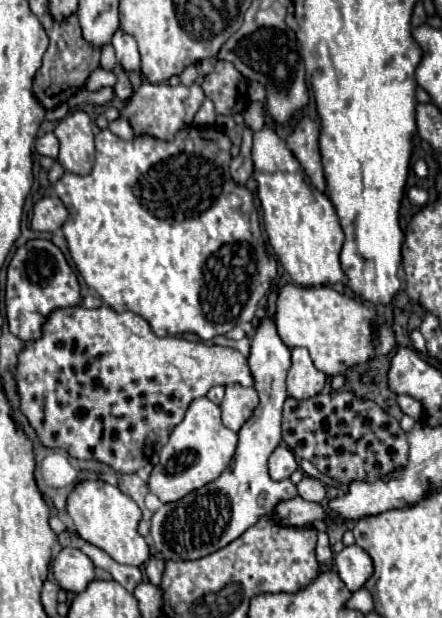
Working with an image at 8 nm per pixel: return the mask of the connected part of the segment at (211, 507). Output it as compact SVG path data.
M266 317L256 327L252 337L252 349L248 365L254 375L254 389L260 395L260 405L254 415L238 431L236 453L226 471L212 483L188 493L186 497L162 505L152 515L150 535L156 551L164 559L186 561L202 559L234 539L238 539L248 527L252 527L262 515L272 515L280 501L298 497L296 485L290 479L272 481L268 475L268 457L282 441L282 405L286 401L286 373L290 369L290 349L282 343L272 317Z

